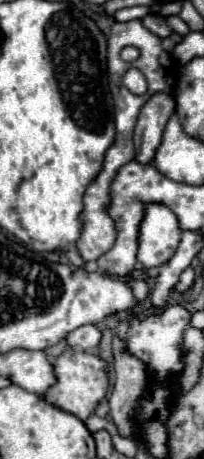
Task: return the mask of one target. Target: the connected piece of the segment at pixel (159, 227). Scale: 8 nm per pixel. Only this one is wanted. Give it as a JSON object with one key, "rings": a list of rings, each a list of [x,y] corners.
{"rings":[[[146,204],[138,228],[138,262],[150,270],[166,264],[182,238],[178,216],[162,204]]]}

